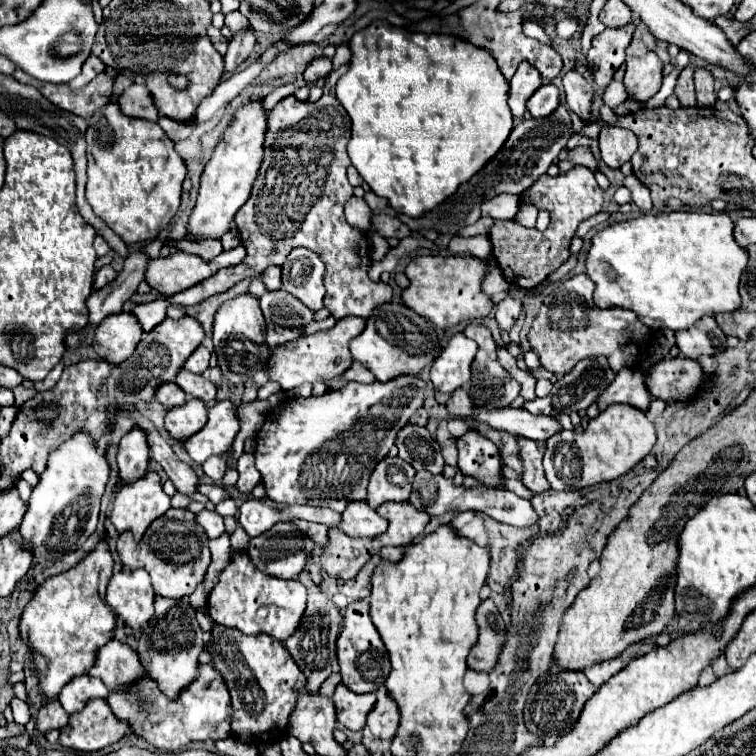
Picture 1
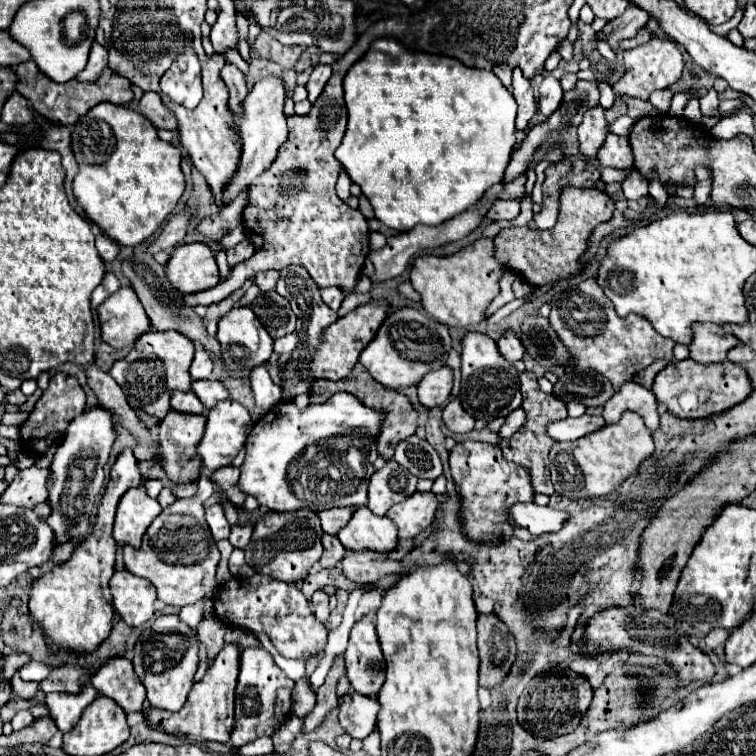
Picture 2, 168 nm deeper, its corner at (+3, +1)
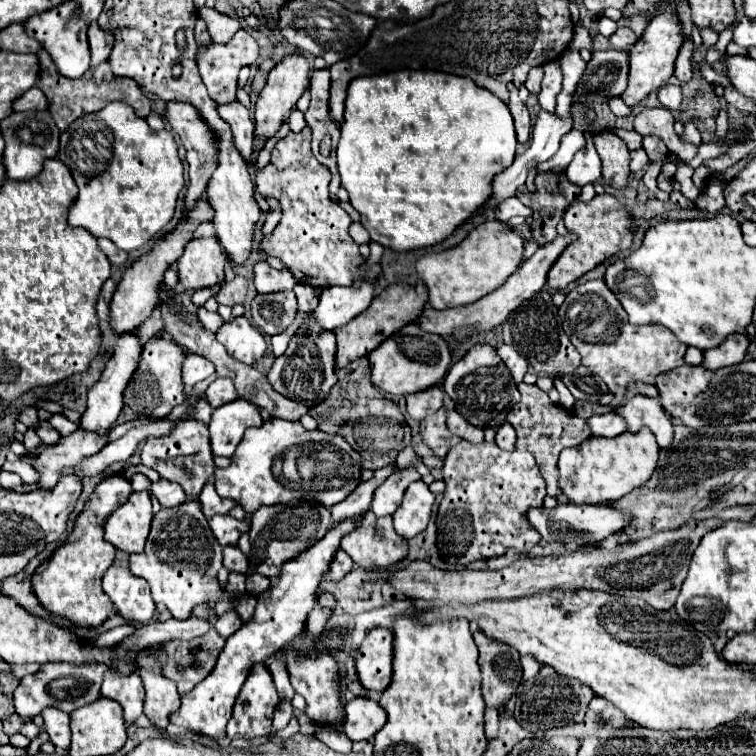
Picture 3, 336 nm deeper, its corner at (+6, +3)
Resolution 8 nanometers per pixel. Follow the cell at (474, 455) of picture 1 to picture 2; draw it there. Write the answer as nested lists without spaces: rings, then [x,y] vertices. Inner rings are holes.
[[[480,441],[456,443],[454,449],[450,451],[450,471],[452,471],[452,479],[456,483],[458,495],[462,499],[460,511],[458,511],[458,517],[462,523],[462,533],[474,543],[498,543],[498,541],[502,541],[504,533],[500,529],[500,523],[508,523],[512,529],[518,527],[518,525],[514,525],[514,521],[510,521],[510,505],[534,499],[534,489],[530,485],[530,473],[526,473],[522,469],[522,465],[514,465],[512,461],[506,461],[502,457],[502,451],[498,445],[480,443]]]

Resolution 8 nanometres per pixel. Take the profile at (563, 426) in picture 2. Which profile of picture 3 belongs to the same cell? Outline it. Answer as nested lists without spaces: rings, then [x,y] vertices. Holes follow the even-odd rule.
[[[615,413],[593,415],[587,419],[587,423],[589,423],[591,433],[597,437],[615,437],[615,435],[621,435],[623,431],[627,431],[627,425]]]

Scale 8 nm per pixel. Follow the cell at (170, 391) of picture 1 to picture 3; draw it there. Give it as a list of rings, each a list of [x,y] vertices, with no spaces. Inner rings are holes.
[[[199,399],[199,401],[195,403],[195,407],[191,409],[191,417],[197,419],[197,421],[203,421],[203,423],[209,423],[211,411],[213,411],[211,405],[209,405],[205,399]]]

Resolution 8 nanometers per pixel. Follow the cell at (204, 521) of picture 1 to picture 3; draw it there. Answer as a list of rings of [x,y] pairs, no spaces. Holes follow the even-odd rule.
[[[213,515],[209,519],[209,527],[211,527],[215,539],[219,541],[219,545],[237,543],[239,535],[243,531],[249,531],[249,523],[239,521],[235,517],[231,517],[231,515]]]

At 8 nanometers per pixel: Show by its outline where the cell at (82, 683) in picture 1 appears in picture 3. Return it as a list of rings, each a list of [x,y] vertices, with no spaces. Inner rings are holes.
[[[45,707],[41,715],[43,715],[43,721],[45,721],[45,729],[49,733],[49,741],[57,749],[67,749],[71,745],[69,713],[65,713],[57,707]]]

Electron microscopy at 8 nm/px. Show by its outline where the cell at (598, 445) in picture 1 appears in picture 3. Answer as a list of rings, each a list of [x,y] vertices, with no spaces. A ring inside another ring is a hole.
[[[647,427],[637,433],[625,431],[617,437],[589,437],[583,441],[579,451],[563,449],[559,455],[559,489],[571,503],[613,503],[635,487],[643,485],[657,465],[659,445]]]

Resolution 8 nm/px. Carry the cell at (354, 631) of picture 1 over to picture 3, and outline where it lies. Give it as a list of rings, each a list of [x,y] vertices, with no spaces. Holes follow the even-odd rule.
[[[375,627],[367,631],[361,647],[357,649],[355,669],[359,683],[367,695],[383,693],[391,681],[391,631]]]

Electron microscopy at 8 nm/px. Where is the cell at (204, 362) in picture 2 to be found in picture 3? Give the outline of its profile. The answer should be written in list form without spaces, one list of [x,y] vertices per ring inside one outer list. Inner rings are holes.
[[[187,353],[185,363],[183,363],[183,383],[187,389],[193,387],[195,383],[207,379],[213,373],[215,373],[215,365],[209,359],[195,355],[195,353]]]

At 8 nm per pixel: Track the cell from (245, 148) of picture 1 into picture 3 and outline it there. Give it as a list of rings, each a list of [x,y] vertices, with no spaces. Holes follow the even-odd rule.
[[[287,55],[283,57],[283,61],[279,61],[267,77],[267,83],[257,99],[255,105],[255,153],[253,157],[265,147],[265,143],[279,131],[279,127],[283,125],[285,115],[291,113],[293,105],[297,103],[299,95],[309,87],[309,63],[299,57],[299,55]]]

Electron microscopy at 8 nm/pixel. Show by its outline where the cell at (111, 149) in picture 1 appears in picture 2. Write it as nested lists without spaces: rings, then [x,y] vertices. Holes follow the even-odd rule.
[[[100,103],[90,109],[74,127],[72,127],[72,151],[78,163],[78,173],[74,177],[72,189],[74,199],[82,207],[84,217],[100,227],[100,231],[114,239],[118,245],[136,247],[150,239],[154,231],[166,221],[174,211],[178,199],[186,189],[186,179],[180,169],[180,149],[172,143],[158,139],[154,125],[142,113],[132,111],[130,107]]]

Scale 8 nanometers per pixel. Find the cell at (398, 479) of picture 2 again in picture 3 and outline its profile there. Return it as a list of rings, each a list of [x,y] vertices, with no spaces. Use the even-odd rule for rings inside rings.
[[[395,471],[391,473],[377,489],[373,495],[373,503],[371,503],[371,511],[377,517],[385,517],[385,515],[393,515],[395,509],[399,507],[405,489],[413,483],[419,481],[421,475],[417,471]]]

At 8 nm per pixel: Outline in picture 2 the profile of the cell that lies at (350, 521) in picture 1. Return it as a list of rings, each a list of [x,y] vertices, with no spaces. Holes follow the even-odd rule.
[[[358,507],[344,529],[340,529],[338,539],[350,551],[394,551],[398,545],[398,529],[388,517],[378,517],[370,513],[368,507]]]

